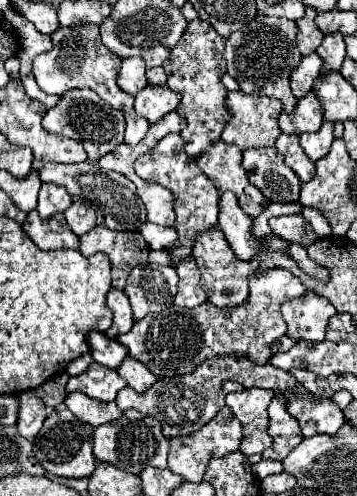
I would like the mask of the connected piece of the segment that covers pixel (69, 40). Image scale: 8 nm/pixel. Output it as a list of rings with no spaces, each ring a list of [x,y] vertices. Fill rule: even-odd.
[[[75,25],[75,27],[59,27],[53,35],[53,49],[41,53],[33,59],[33,75],[37,85],[51,95],[65,95],[69,89],[83,89],[91,87],[103,101],[111,103],[111,107],[125,113],[127,129],[125,129],[125,143],[137,145],[141,137],[149,129],[149,121],[139,117],[133,109],[133,95],[121,91],[117,87],[117,73],[121,67],[121,59],[113,55],[109,49],[103,47],[99,37],[99,25]]]

